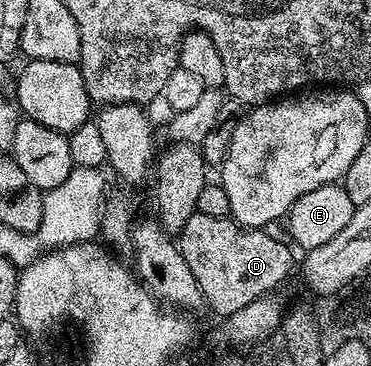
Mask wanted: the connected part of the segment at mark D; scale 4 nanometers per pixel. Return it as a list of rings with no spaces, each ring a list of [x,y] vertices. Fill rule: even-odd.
[[[195,211],[184,223],[184,229],[177,232],[176,242],[184,261],[188,261],[188,269],[192,269],[192,277],[196,277],[196,285],[200,285],[205,306],[210,306],[218,317],[225,317],[244,309],[256,297],[278,289],[290,270],[295,270],[296,255],[294,259],[289,242],[273,239],[269,230],[241,227],[220,215]]]

